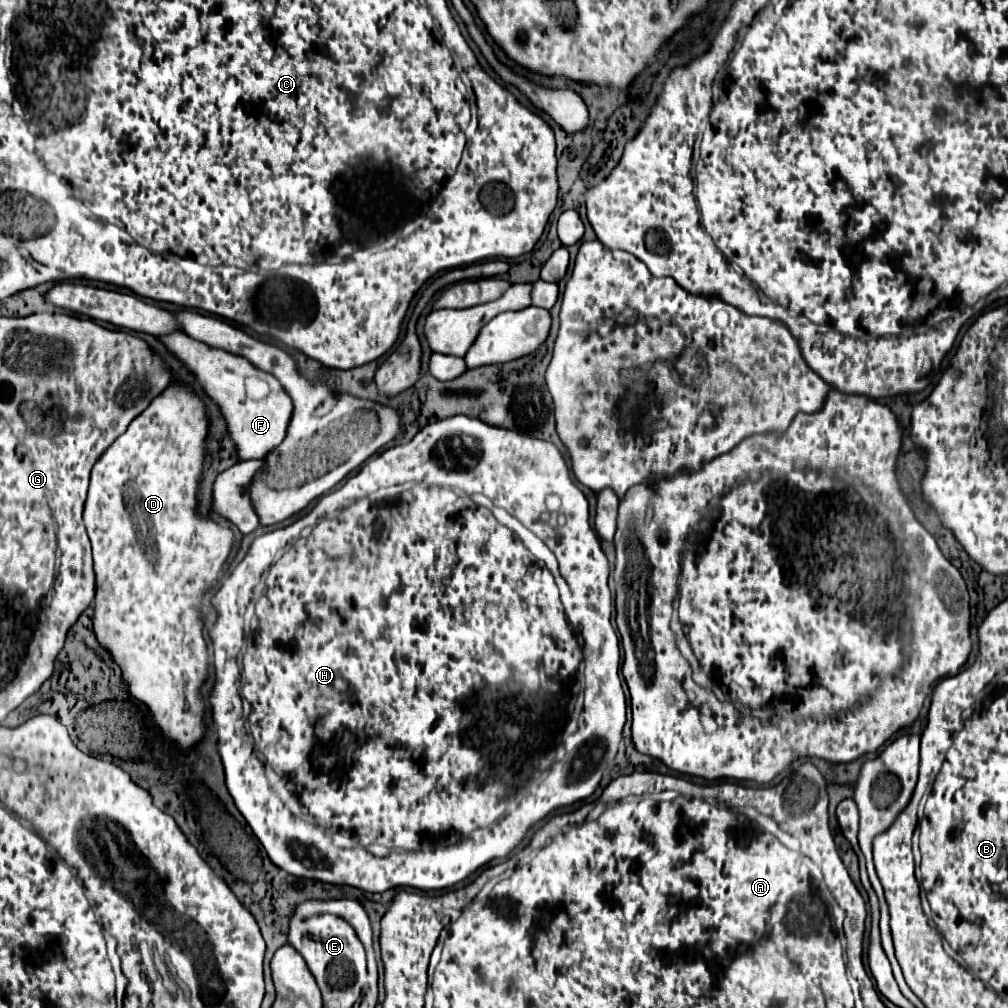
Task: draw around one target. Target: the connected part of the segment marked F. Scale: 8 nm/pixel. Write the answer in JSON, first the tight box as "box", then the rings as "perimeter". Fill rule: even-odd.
{"box":[159,331,293,461],"perimeter":[[[173,331],[165,337],[159,337],[159,341],[197,377],[197,381],[201,383],[209,399],[213,399],[219,405],[227,421],[227,431],[237,449],[239,461],[241,459],[263,459],[271,449],[275,449],[285,439],[285,431],[291,419],[293,405],[291,405],[289,395],[285,393],[285,389],[279,385],[279,381],[273,375],[259,371],[243,357],[231,355],[221,349],[209,349],[209,345],[203,345],[201,341],[195,341],[181,331]],[[251,375],[265,379],[271,385],[271,393],[261,401],[253,401],[245,395],[245,379]]]}

